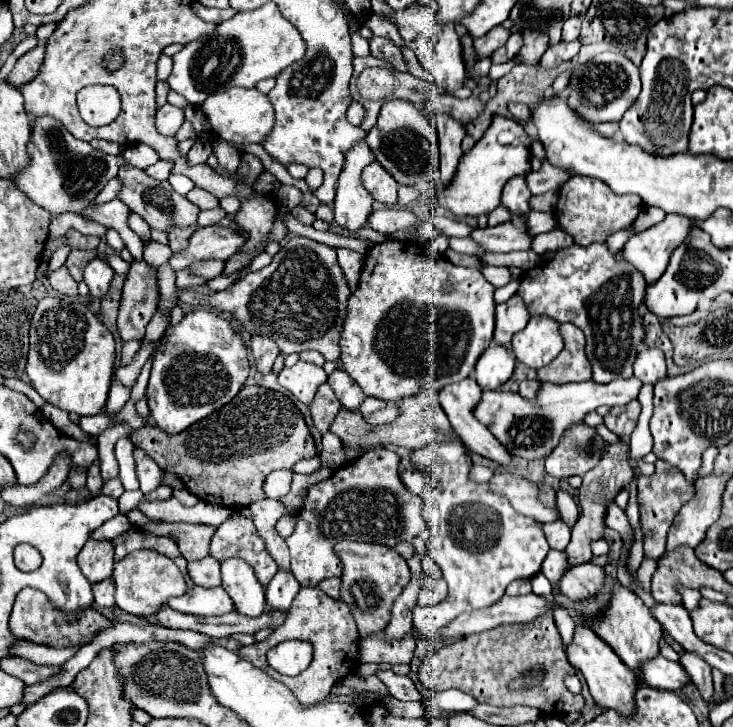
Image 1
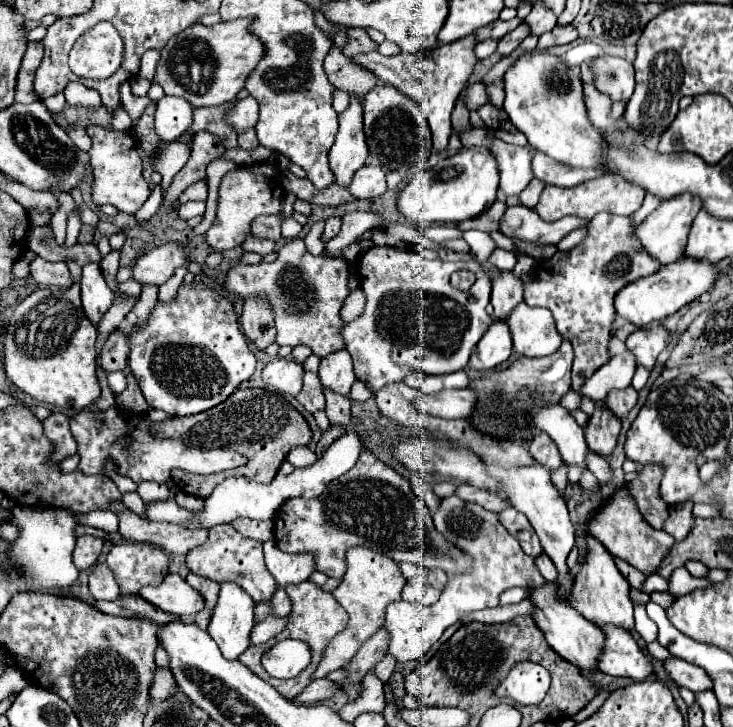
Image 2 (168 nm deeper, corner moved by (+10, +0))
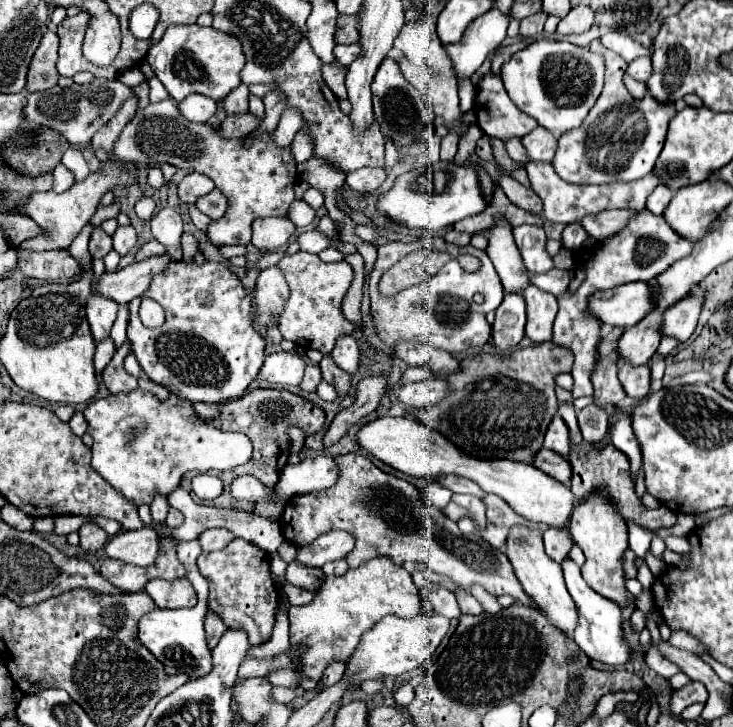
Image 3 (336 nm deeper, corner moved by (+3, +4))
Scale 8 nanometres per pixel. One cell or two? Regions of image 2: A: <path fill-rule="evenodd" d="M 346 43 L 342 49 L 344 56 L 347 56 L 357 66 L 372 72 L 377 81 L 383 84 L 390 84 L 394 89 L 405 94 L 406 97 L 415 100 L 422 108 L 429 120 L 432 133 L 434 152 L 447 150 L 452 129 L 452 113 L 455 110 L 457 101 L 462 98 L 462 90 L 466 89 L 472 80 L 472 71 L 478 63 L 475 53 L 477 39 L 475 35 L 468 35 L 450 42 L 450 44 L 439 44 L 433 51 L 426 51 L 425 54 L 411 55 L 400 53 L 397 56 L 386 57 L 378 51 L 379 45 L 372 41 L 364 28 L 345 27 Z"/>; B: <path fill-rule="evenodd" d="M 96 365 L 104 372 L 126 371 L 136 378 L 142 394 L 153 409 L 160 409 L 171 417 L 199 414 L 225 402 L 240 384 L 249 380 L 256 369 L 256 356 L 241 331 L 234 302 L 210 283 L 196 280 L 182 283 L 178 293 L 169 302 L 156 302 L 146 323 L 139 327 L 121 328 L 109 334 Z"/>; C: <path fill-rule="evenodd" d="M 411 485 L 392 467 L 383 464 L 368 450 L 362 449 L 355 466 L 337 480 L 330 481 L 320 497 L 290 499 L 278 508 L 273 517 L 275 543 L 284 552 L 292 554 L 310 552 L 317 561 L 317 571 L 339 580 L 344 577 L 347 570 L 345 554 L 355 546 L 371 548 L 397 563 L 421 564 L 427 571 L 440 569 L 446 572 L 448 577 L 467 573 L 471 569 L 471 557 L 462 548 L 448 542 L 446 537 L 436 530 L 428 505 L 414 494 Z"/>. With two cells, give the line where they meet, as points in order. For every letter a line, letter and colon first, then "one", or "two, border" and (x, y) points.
A: two, border (376, 49), (362, 53), (348, 58)
B: two, border (124, 329), (122, 333), (127, 338), (129, 346), (126, 370)
C: one

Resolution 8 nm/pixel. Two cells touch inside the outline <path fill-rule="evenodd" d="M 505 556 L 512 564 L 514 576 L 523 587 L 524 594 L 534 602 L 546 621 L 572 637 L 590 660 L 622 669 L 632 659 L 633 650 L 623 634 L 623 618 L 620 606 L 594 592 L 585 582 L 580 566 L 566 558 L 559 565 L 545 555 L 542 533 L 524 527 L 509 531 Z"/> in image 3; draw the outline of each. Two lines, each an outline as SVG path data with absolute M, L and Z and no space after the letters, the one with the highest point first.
M520 526L513 527L503 551L512 564L514 576L523 587L524 594L534 602L546 621L562 632L562 635L572 637L578 628L580 612L566 588L561 565L545 555L542 533Z
M566 558L560 565L566 588L575 602L578 612L580 612L580 621L576 632L572 636L573 640L590 660L597 660L597 662L622 669L632 659L633 650L625 639L625 634L623 634L624 622L620 606L617 606L611 600L605 599L598 592L594 592L585 582L581 568L575 562Z

